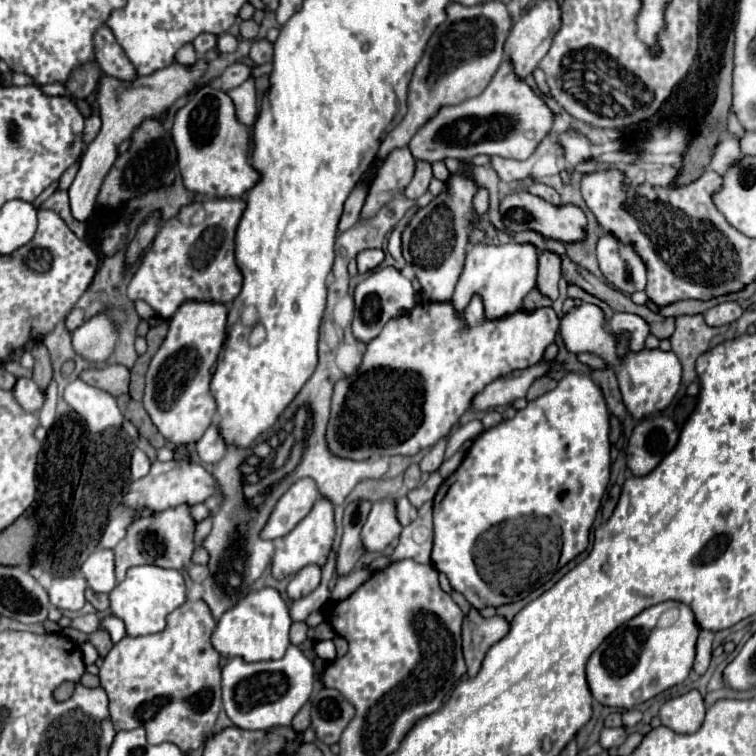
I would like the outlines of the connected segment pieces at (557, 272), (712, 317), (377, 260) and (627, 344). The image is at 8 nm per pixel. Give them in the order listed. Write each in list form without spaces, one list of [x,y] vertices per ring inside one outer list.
[[[549,250],[539,252],[539,274],[537,274],[537,288],[541,294],[557,300],[557,282],[561,280],[561,256]]]
[[[723,302],[705,312],[707,324],[711,324],[711,326],[723,326],[723,324],[735,322],[735,320],[739,320],[741,314],[743,314],[743,308],[739,302]]]
[[[363,250],[357,254],[357,266],[361,274],[375,270],[381,262],[383,262],[383,250]]]
[[[617,312],[611,322],[611,330],[619,338],[619,354],[625,354],[627,350],[637,352],[639,348],[645,346],[645,338],[649,334],[649,324],[631,312]]]

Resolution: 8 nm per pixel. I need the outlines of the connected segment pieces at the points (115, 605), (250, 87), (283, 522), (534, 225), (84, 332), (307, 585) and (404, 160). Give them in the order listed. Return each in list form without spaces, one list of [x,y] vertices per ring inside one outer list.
[[[155,564],[133,566],[127,570],[123,582],[119,582],[111,594],[111,612],[127,626],[129,636],[147,636],[165,628],[165,616],[185,602],[185,578],[175,568],[161,568]]]
[[[249,78],[247,82],[243,82],[237,88],[231,88],[227,92],[227,96],[235,104],[239,122],[245,124],[245,126],[253,126],[253,122],[257,118],[257,96],[255,96],[255,82],[253,82],[253,78]]]
[[[311,478],[297,480],[277,500],[267,524],[261,530],[261,538],[275,540],[275,538],[285,536],[287,532],[291,532],[291,528],[295,528],[295,524],[299,524],[299,520],[303,520],[303,516],[307,516],[307,512],[311,510],[311,504],[315,504],[317,498],[319,498],[319,492]]]
[[[513,192],[513,194],[503,196],[503,200],[499,204],[499,212],[503,216],[507,230],[513,230],[513,232],[531,228],[531,230],[535,230],[547,238],[555,238],[555,240],[563,240],[563,242],[583,240],[583,236],[585,236],[587,218],[577,206],[571,206],[571,204],[553,206],[553,204],[547,204],[543,198],[533,196],[529,192]]]
[[[105,314],[91,318],[73,332],[75,352],[91,362],[107,360],[109,354],[113,352],[115,340],[117,340],[115,324]]]
[[[307,566],[303,570],[299,570],[289,586],[287,586],[287,596],[291,600],[299,600],[299,598],[305,598],[307,594],[311,594],[317,586],[319,586],[319,580],[321,580],[321,568],[319,566]]]
[[[409,146],[395,148],[387,156],[371,184],[371,192],[367,194],[367,204],[363,206],[361,218],[373,216],[383,204],[387,204],[387,200],[393,200],[401,190],[405,190],[415,174],[415,162],[417,160],[413,158]]]

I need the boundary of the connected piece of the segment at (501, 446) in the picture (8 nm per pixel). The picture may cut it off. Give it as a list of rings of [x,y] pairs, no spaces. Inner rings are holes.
[[[569,372],[565,374],[553,390],[539,396],[537,400],[529,402],[523,410],[515,414],[511,420],[503,420],[501,424],[485,430],[473,440],[471,450],[467,452],[465,460],[457,468],[455,474],[451,474],[443,486],[439,488],[433,501],[433,566],[439,572],[445,572],[451,586],[461,592],[469,604],[475,604],[475,608],[485,606],[501,606],[507,602],[517,600],[521,594],[529,594],[535,588],[535,580],[549,580],[561,566],[565,566],[569,560],[573,560],[577,554],[581,554],[587,548],[589,542],[589,530],[595,520],[595,514],[599,510],[599,502],[605,494],[607,482],[609,482],[609,410],[603,398],[601,388],[591,380],[591,376]]]

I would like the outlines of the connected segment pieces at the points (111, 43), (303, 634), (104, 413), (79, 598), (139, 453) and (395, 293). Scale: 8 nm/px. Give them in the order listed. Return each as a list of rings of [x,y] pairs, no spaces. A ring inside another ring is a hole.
[[[105,24],[97,28],[93,36],[93,46],[95,46],[95,60],[99,62],[105,74],[119,76],[121,80],[131,80],[131,76],[137,76],[133,64],[127,60],[123,48],[117,44],[113,32]]]
[[[293,622],[291,624],[291,644],[301,644],[307,638],[307,624],[305,622]]]
[[[79,378],[65,386],[63,398],[85,420],[91,432],[103,432],[111,426],[123,424],[123,414],[115,398]]]
[[[81,576],[55,578],[49,588],[51,604],[59,610],[81,610],[85,604],[87,580]]]
[[[137,448],[137,450],[133,452],[133,458],[131,458],[131,474],[133,474],[133,478],[139,480],[139,478],[147,476],[149,468],[151,468],[151,460],[147,458],[147,454],[145,454],[143,450]]]
[[[387,266],[381,270],[371,272],[363,282],[355,288],[355,320],[353,320],[353,336],[361,342],[369,342],[375,336],[379,336],[381,328],[391,320],[391,316],[397,316],[403,308],[413,308],[417,304],[415,290],[411,286],[411,280],[407,280],[397,268]]]

